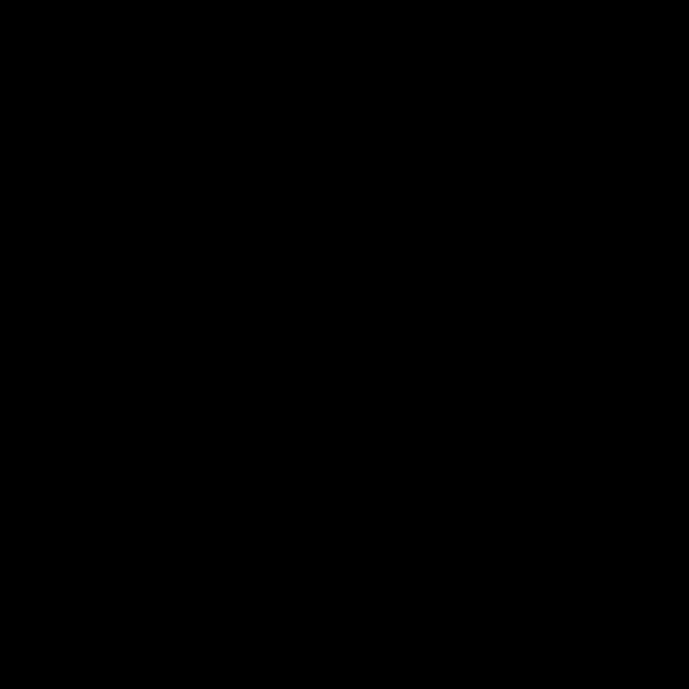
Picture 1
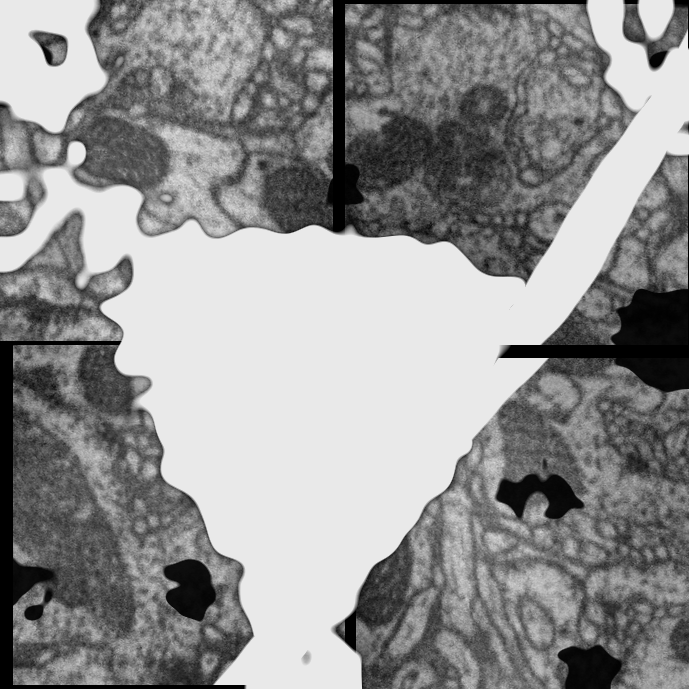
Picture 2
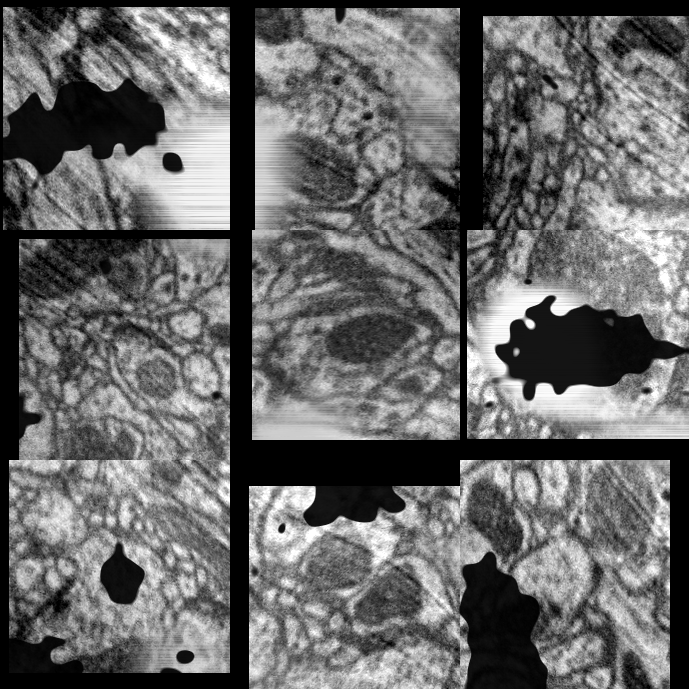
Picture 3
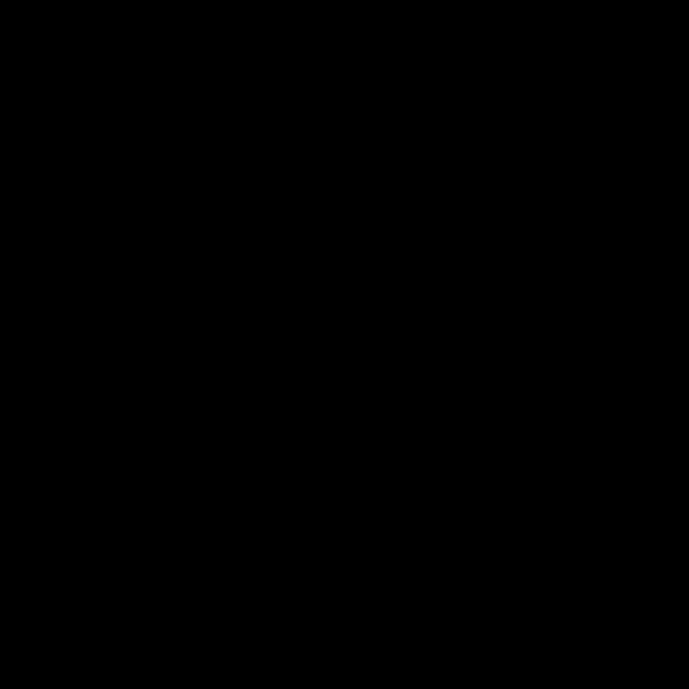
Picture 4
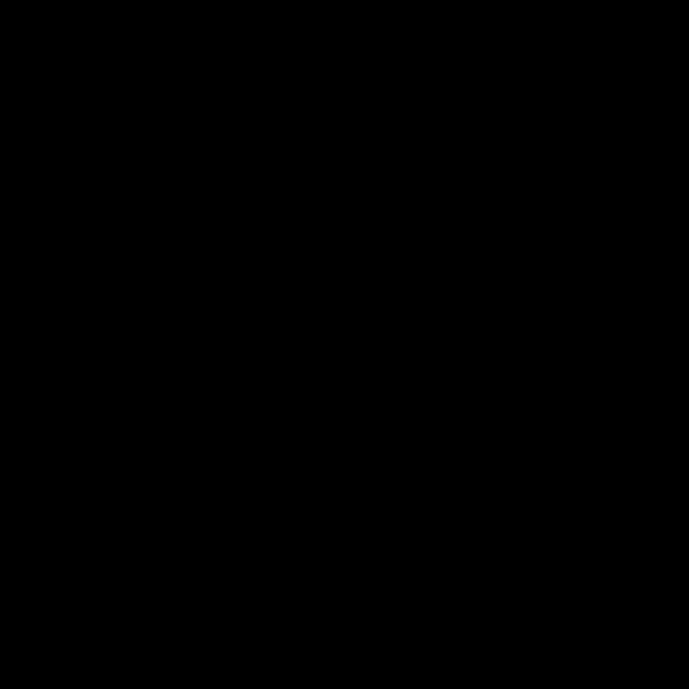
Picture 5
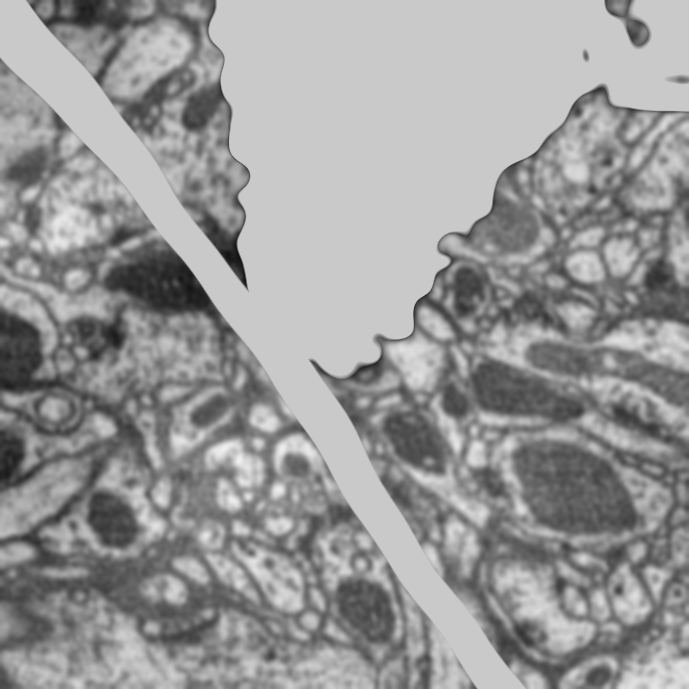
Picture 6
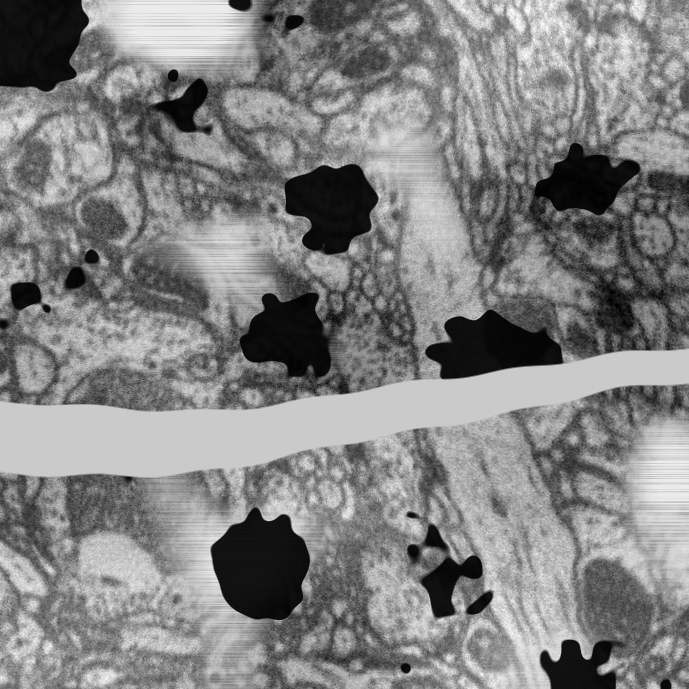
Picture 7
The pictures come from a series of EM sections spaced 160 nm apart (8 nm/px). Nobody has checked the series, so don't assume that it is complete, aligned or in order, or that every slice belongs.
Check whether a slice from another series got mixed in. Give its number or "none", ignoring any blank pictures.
none

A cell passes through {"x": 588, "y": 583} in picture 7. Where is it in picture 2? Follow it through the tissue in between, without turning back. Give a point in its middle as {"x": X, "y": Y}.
{"x": 562, "y": 597}

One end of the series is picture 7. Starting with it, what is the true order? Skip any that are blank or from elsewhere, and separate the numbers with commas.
7, 3, 2, 6

